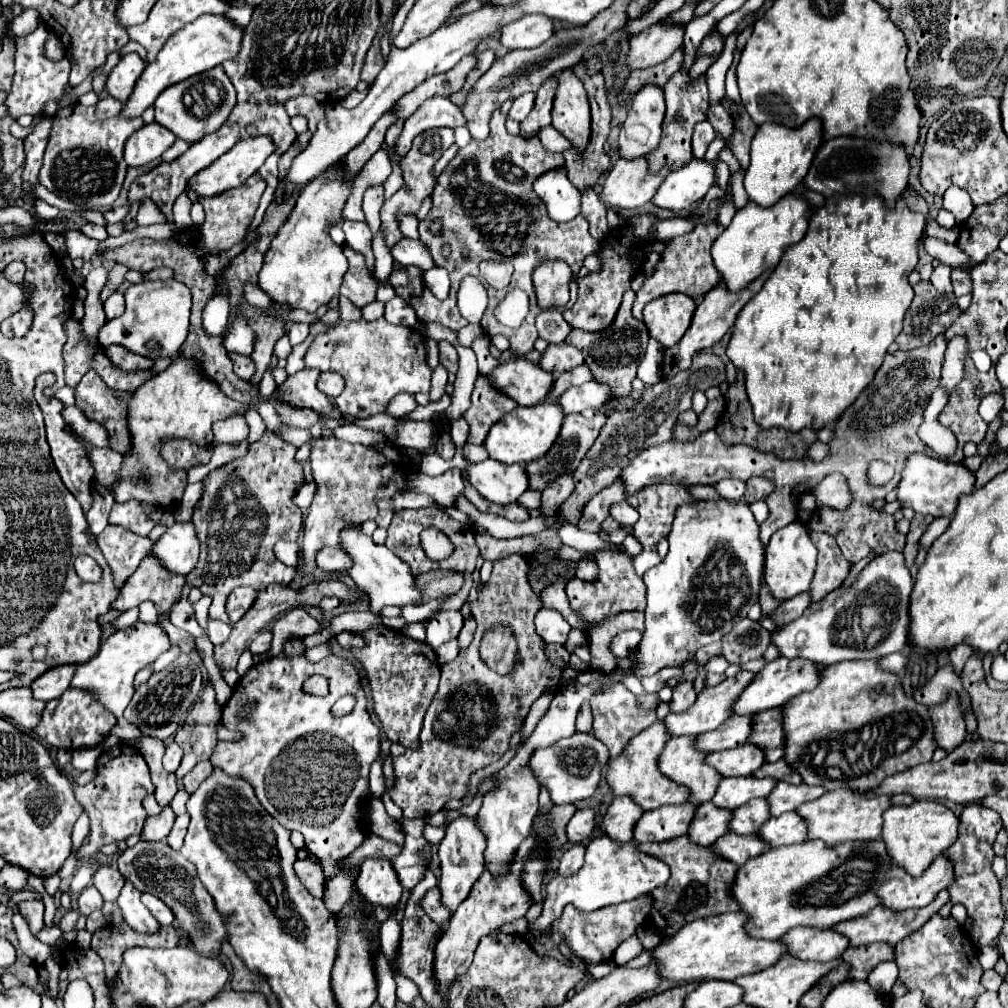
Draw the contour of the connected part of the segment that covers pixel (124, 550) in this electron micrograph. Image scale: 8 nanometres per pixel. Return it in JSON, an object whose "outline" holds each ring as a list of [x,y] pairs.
{"outline":[[[108,525],[102,535],[96,537],[96,541],[114,573],[116,587],[122,587],[126,583],[126,579],[138,569],[140,559],[146,557],[154,543],[150,537],[140,537],[124,527],[112,525]]]}

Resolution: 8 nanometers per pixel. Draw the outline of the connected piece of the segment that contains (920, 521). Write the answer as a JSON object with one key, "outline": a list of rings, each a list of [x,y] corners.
{"outline":[[[916,514],[914,518],[910,522],[910,531],[908,531],[908,543],[906,543],[906,547],[904,547],[904,559],[906,559],[906,567],[908,569],[912,569],[912,565],[914,565],[914,559],[916,557],[912,557],[912,555],[916,555],[916,545],[918,545],[918,541],[920,541],[920,537],[924,535],[924,531],[926,531],[926,527],[932,523],[932,516],[922,516],[920,514]]]}

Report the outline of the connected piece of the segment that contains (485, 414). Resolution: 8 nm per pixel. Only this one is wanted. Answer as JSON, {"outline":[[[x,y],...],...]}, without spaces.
{"outline":[[[480,375],[474,383],[472,391],[472,405],[464,413],[464,419],[470,425],[468,443],[470,445],[484,445],[484,439],[490,431],[490,427],[502,419],[506,413],[510,413],[516,407],[516,401],[508,399],[508,395],[496,391],[486,375]]]}

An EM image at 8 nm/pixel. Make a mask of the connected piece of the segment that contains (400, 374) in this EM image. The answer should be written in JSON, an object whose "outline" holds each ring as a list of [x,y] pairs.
{"outline":[[[384,317],[376,319],[376,321],[338,321],[338,325],[324,333],[318,335],[310,349],[304,355],[304,367],[306,369],[318,369],[318,371],[336,371],[346,379],[346,387],[342,391],[342,395],[338,397],[338,409],[342,411],[342,415],[346,417],[356,417],[356,419],[366,419],[372,417],[376,413],[382,413],[388,405],[388,401],[396,395],[396,393],[428,393],[430,391],[430,367],[426,365],[426,345],[424,345],[424,337],[420,333],[414,333],[410,327],[402,327],[402,325],[390,325]]]}

